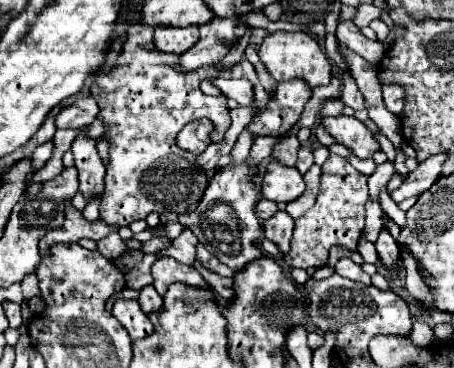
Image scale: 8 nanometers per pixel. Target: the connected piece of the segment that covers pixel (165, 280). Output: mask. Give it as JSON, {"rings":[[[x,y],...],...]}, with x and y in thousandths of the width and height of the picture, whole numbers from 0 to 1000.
{"rings":[[[350,698],[350,704],[337,715],[333,736],[337,736],[337,758],[341,758],[337,780],[341,780],[355,802],[363,802],[368,780],[372,780],[377,769],[385,769],[385,764],[412,769],[412,774],[425,774],[425,780],[452,780],[452,785],[460,780],[460,774],[452,769],[452,758],[447,758],[425,726],[403,720],[403,715],[394,715],[394,709],[385,709],[381,698]]]}

